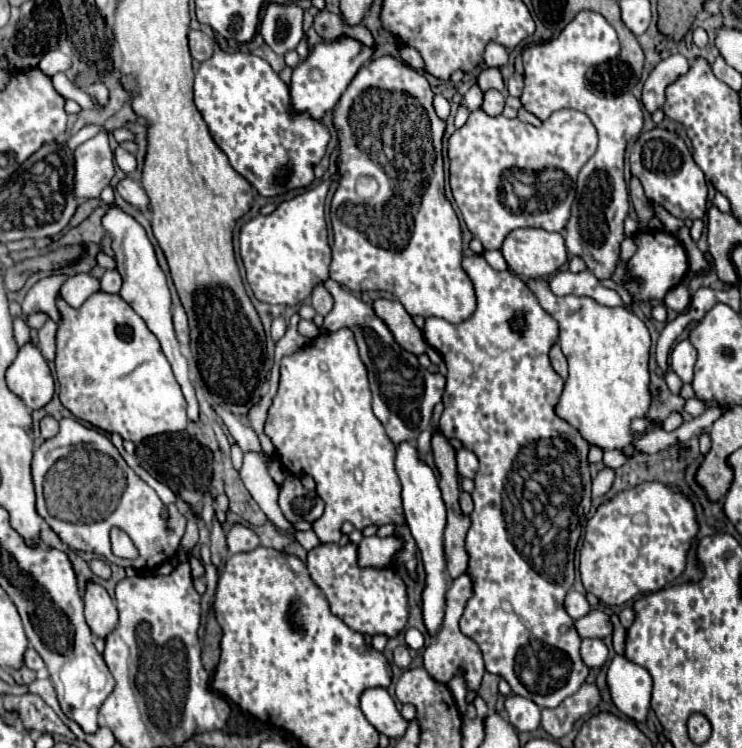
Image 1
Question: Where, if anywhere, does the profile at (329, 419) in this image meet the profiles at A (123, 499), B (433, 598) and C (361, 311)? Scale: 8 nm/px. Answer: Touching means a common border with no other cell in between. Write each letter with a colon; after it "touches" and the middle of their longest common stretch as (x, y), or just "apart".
A: apart
B: touches (400, 500)
C: touches (367, 377)

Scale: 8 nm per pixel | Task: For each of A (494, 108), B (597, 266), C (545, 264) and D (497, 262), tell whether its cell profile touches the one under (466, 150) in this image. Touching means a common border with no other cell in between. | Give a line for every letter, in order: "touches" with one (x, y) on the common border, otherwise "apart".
A: touches (489, 115)
B: touches (586, 161)
C: touches (531, 227)
D: touches (492, 249)

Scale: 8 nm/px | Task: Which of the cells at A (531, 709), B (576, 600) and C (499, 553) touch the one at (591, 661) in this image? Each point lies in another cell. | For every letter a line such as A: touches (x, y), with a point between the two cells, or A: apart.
A: apart
B: apart
C: touches (581, 656)

